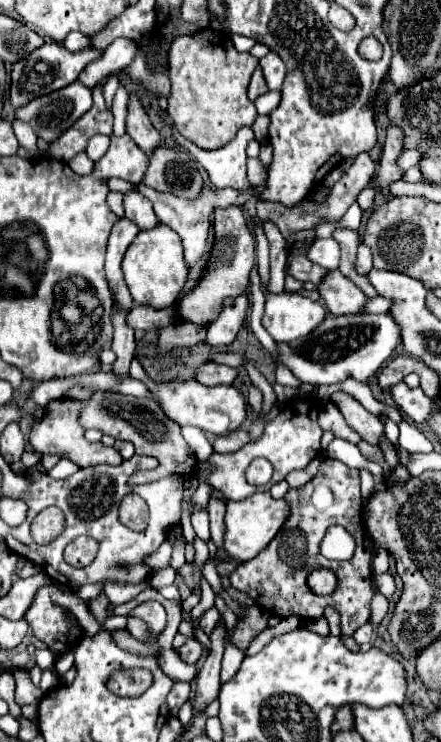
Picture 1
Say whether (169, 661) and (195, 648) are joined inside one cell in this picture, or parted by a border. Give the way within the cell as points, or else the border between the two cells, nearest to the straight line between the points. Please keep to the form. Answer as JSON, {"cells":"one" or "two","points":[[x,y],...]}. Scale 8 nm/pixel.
{"cells":"two","points":[[176,650],[176,653],[179,655],[179,658],[181,658],[181,660],[185,661],[187,664],[195,665]]}

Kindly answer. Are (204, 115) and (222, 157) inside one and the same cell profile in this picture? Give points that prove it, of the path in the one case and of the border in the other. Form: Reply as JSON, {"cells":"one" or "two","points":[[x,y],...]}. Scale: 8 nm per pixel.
{"cells":"two","points":[[174,127],[183,138],[196,144],[199,148],[216,150],[231,142],[240,129],[250,126]]}

